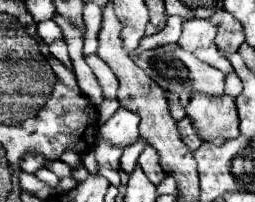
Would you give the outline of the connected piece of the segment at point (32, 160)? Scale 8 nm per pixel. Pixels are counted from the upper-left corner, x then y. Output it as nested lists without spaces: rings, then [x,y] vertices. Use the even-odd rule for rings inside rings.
[[[27,154],[21,162],[23,172],[29,172],[29,174],[35,174],[39,168],[45,168],[45,166],[47,166],[47,160],[39,154]]]

